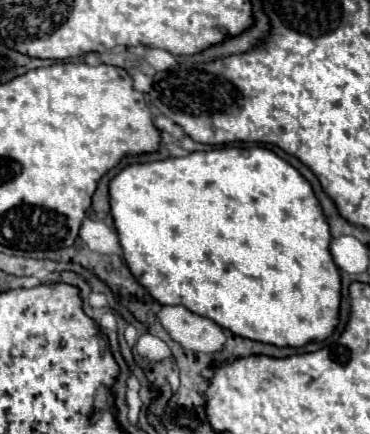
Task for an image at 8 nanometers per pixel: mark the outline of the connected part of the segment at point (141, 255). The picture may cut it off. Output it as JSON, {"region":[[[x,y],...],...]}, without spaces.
{"region":[[[222,147],[212,151],[192,151],[184,157],[168,157],[152,163],[132,163],[110,179],[108,201],[116,233],[120,237],[122,257],[130,273],[162,305],[184,305],[192,313],[212,319],[216,325],[232,331],[234,335],[276,347],[302,347],[310,341],[324,341],[336,329],[340,307],[340,273],[328,249],[332,239],[328,223],[310,183],[274,151],[266,147]]]}

